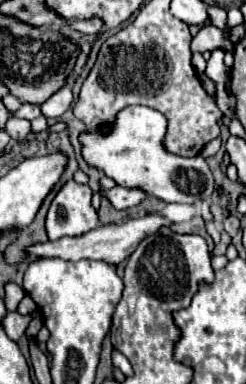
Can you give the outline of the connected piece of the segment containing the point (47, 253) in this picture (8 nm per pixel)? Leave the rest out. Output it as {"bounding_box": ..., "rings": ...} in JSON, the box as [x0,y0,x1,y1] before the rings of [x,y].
{"bounding_box":[28,214,172,264],"rings":[[[146,214],[142,218],[132,218],[132,220],[126,220],[122,224],[106,224],[106,226],[98,226],[82,236],[74,236],[74,238],[60,238],[56,242],[44,242],[44,244],[36,244],[32,248],[28,248],[28,260],[36,260],[36,258],[62,258],[62,260],[84,260],[84,258],[90,258],[90,260],[106,260],[106,262],[112,262],[112,264],[120,264],[122,260],[130,258],[134,254],[134,250],[138,248],[138,244],[156,234],[160,228],[164,226],[172,226],[170,220],[166,220],[164,216],[160,214]]]}

